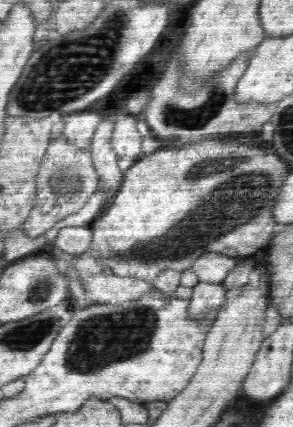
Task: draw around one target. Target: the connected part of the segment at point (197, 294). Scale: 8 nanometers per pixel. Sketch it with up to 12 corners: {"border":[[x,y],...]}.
{"border":[[201,282],[193,288],[188,318],[225,304],[226,288]]}

